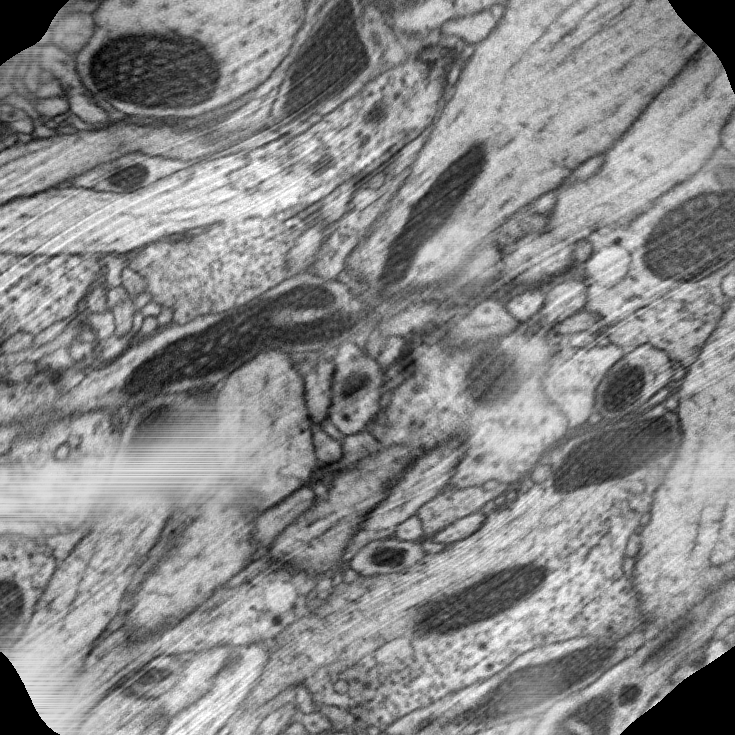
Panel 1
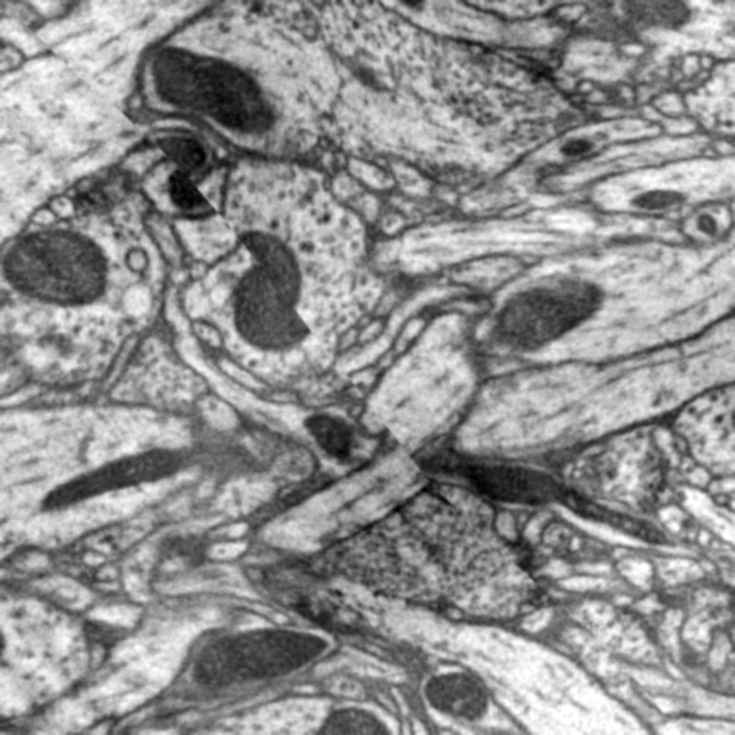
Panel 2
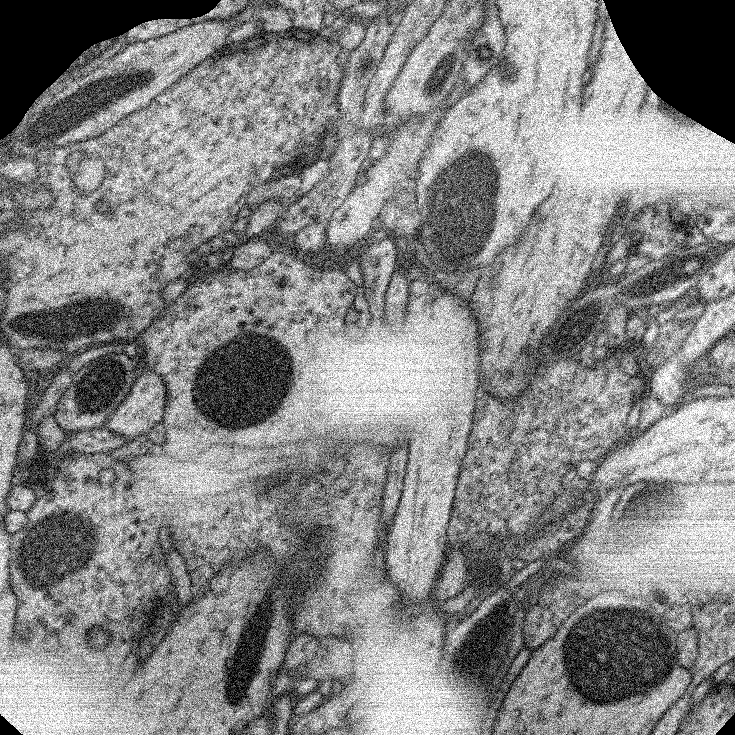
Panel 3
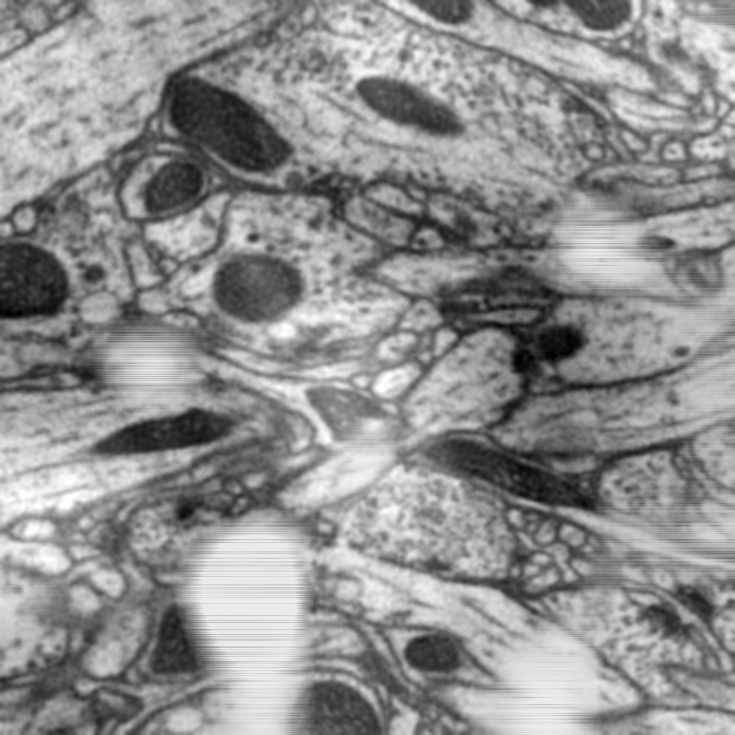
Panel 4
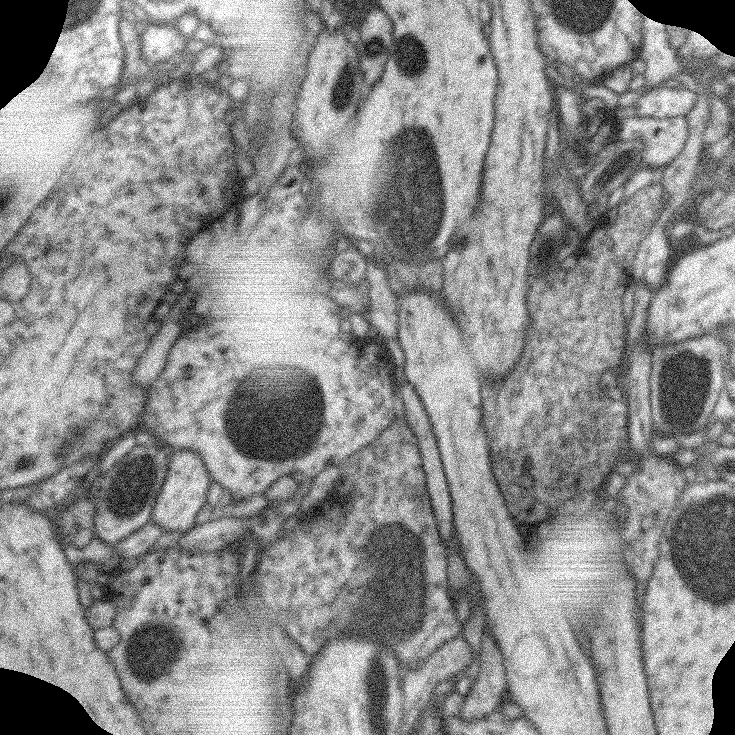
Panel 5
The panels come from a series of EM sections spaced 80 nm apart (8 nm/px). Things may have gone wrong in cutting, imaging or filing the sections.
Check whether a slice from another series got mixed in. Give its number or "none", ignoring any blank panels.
none

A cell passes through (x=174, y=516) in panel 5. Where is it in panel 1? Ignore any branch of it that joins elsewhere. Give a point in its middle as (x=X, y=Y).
(x=570, y=381)

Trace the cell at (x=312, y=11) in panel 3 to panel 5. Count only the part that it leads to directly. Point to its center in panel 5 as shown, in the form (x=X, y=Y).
(x=159, y=41)

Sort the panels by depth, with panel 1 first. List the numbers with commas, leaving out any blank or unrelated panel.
1, 4, 2, 3, 5

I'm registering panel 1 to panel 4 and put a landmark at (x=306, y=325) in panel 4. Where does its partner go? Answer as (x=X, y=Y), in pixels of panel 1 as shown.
(x=431, y=378)

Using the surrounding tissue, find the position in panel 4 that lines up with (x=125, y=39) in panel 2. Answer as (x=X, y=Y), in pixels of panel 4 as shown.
(x=148, y=52)

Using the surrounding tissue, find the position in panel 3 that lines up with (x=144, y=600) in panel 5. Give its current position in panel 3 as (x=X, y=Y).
(x=66, y=499)

